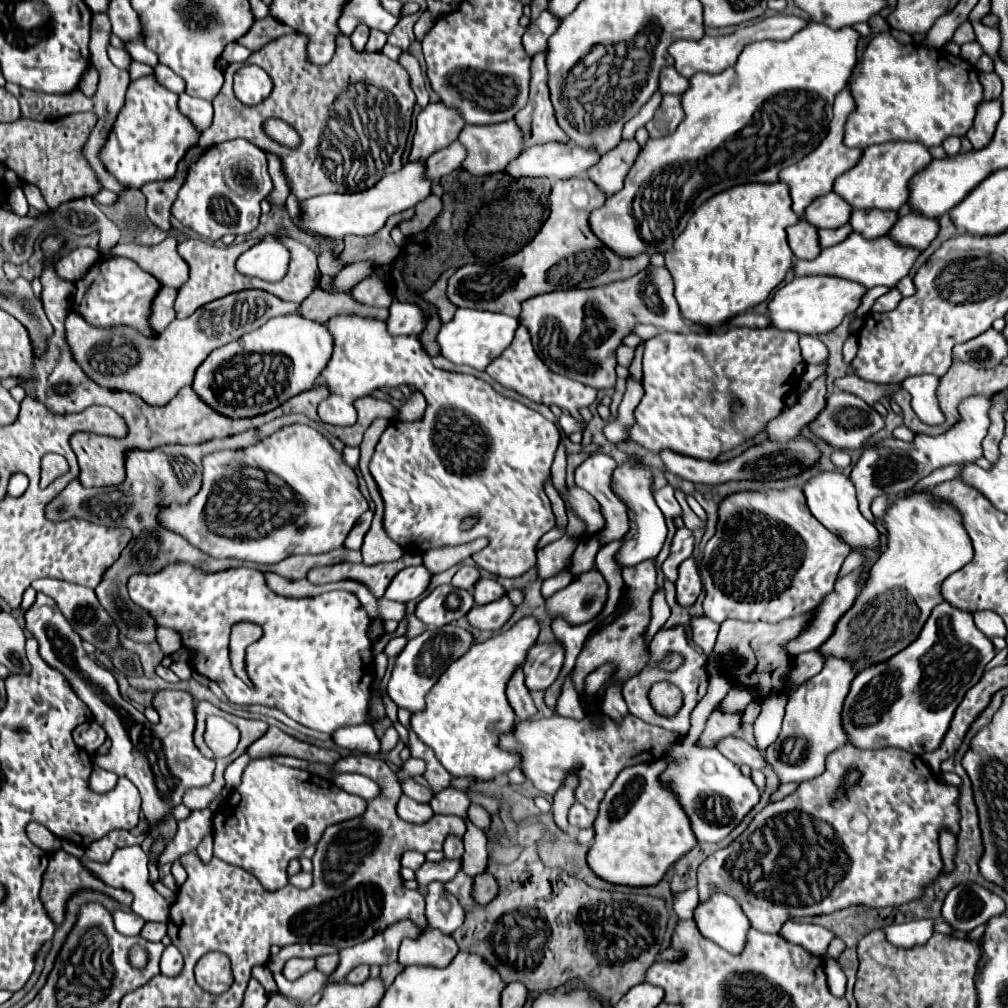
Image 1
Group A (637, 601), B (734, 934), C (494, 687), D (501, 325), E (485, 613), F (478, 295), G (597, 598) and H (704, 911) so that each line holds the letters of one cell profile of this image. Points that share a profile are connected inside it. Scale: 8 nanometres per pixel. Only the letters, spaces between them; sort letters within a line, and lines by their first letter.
A
B H
C
D
E
F
G

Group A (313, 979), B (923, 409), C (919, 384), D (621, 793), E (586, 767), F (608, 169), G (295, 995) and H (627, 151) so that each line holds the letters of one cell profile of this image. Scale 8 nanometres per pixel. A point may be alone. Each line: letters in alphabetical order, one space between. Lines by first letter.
A G
B C
D
E
F H

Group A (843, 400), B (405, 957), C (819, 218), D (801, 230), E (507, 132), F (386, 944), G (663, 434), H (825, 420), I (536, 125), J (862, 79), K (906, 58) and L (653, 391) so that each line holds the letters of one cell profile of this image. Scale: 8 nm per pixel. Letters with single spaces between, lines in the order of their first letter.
A H
B
C
D
E
F
G L
I
J K

